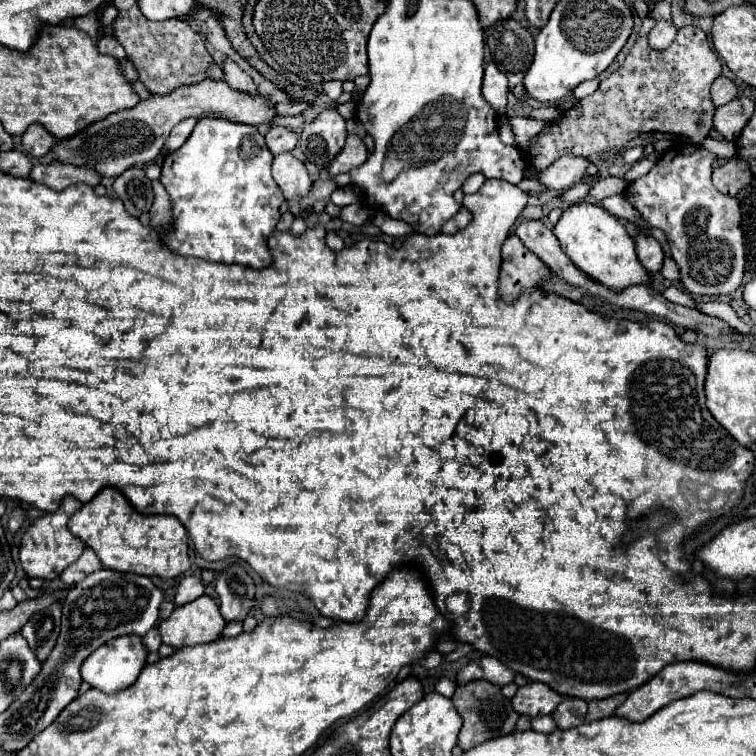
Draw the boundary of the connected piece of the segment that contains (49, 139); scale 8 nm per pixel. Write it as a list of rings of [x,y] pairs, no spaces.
[[[33,124],[27,128],[27,132],[23,134],[23,148],[27,154],[31,154],[33,158],[41,158],[45,156],[55,144],[55,138],[39,124]]]

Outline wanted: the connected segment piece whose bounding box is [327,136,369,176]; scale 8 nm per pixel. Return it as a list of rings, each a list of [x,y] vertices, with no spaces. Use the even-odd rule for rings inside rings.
[[[347,136],[345,148],[339,152],[335,162],[331,162],[331,166],[327,170],[333,176],[343,174],[343,172],[351,172],[353,168],[361,166],[367,160],[367,156],[369,156],[369,152],[367,152],[363,140],[359,136]]]

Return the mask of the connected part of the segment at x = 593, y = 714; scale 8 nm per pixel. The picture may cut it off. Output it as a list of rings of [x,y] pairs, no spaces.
[[[617,694],[617,696],[611,696],[611,698],[605,698],[605,700],[593,700],[589,702],[589,712],[585,716],[585,722],[593,722],[593,720],[601,720],[601,718],[607,718],[607,716],[613,716],[615,708],[627,698],[627,694]]]

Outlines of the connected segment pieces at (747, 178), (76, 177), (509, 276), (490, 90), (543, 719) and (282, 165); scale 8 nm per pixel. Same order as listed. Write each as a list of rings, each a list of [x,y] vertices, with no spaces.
[[[733,156],[723,166],[717,166],[713,170],[715,188],[727,196],[737,196],[737,192],[749,186],[751,180],[753,180],[753,174],[749,170],[749,164],[741,156]]]
[[[51,162],[51,164],[37,164],[29,176],[35,182],[43,182],[45,186],[53,188],[53,190],[65,190],[67,186],[73,184],[89,184],[89,186],[97,186],[101,182],[99,172],[95,172],[93,168],[87,166],[73,166],[73,164],[63,164],[63,162]]]
[[[511,234],[503,242],[503,264],[499,288],[505,302],[513,302],[513,296],[519,296],[525,288],[545,286],[551,270],[523,246],[523,242]]]
[[[493,62],[485,66],[481,90],[483,90],[483,98],[493,106],[493,110],[503,114],[507,106],[507,76],[499,72],[499,68]]]
[[[535,716],[535,718],[531,718],[531,728],[535,732],[553,732],[557,726],[551,716]]]
[[[291,152],[273,158],[273,178],[287,200],[301,200],[311,190],[311,178],[305,164]]]

